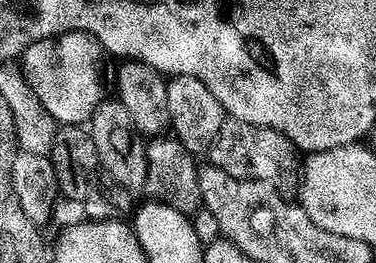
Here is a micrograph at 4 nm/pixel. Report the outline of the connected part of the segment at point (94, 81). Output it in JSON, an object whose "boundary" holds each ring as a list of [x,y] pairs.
{"boundary":[[[69,31],[55,40],[42,39],[23,51],[19,68],[34,96],[58,124],[82,126],[90,122],[95,106],[104,98],[101,65],[105,60],[103,47],[82,31]]]}

